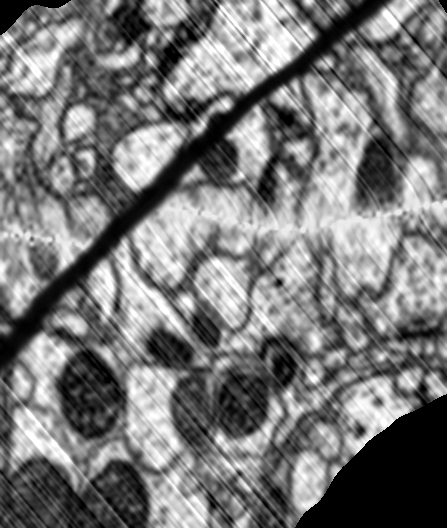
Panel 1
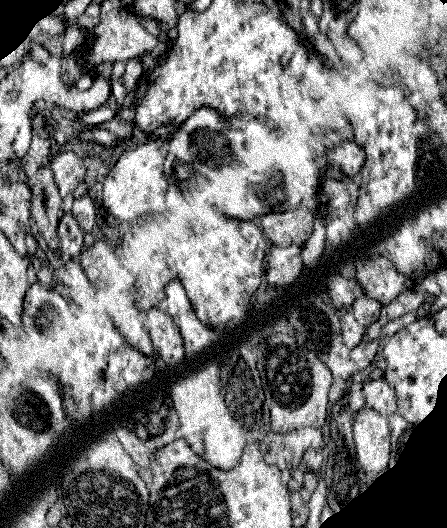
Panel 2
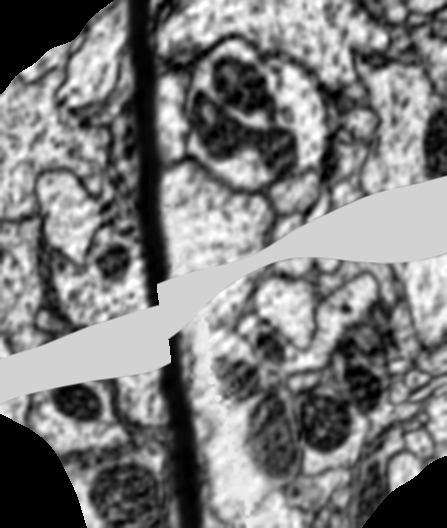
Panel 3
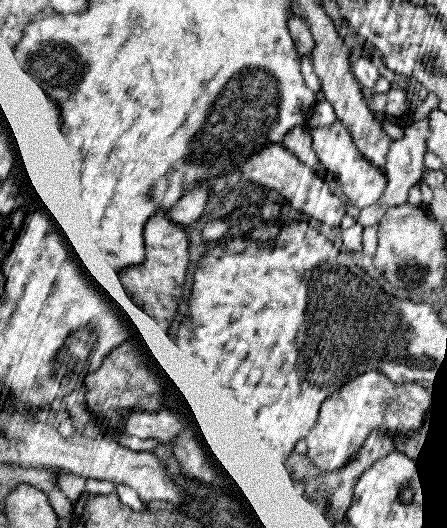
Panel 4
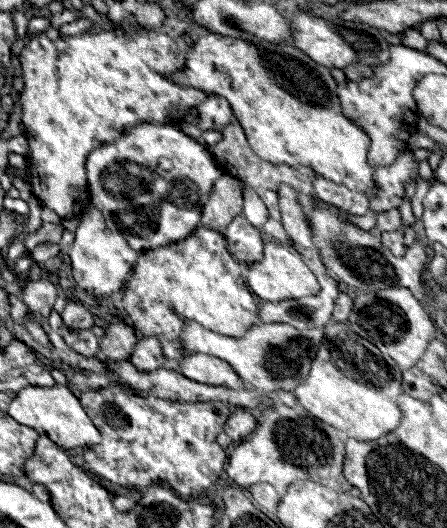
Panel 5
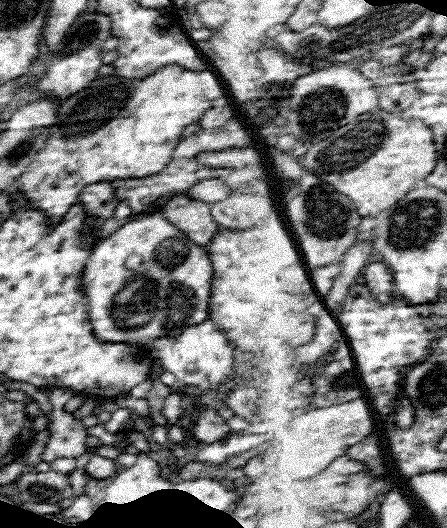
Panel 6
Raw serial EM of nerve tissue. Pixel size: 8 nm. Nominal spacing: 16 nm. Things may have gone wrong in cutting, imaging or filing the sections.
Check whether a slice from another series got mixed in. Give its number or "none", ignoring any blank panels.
4

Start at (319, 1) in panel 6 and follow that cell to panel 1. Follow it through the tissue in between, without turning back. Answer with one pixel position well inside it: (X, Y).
(322, 437)

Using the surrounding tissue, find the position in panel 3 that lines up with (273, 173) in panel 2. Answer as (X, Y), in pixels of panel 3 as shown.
(286, 139)

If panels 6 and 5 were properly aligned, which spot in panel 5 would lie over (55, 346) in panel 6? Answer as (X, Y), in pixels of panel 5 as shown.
(66, 125)

